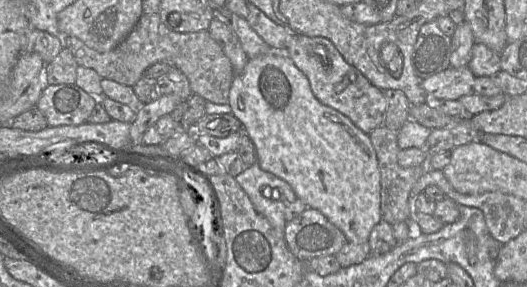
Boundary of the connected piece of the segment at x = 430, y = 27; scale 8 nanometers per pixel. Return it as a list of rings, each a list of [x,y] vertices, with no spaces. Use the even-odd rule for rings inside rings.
[[[436,20],[423,24],[412,55],[415,74],[424,80],[449,68],[450,46],[451,37],[441,31]]]

